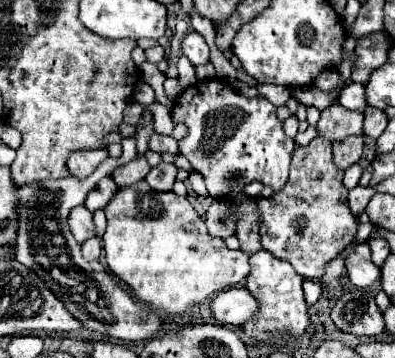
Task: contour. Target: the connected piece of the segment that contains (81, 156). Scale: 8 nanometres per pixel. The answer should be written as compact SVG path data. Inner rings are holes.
M101 148L77 150L77 152L69 154L69 158L67 158L69 174L77 176L77 178L87 178L105 158L107 158L107 150L101 150Z

